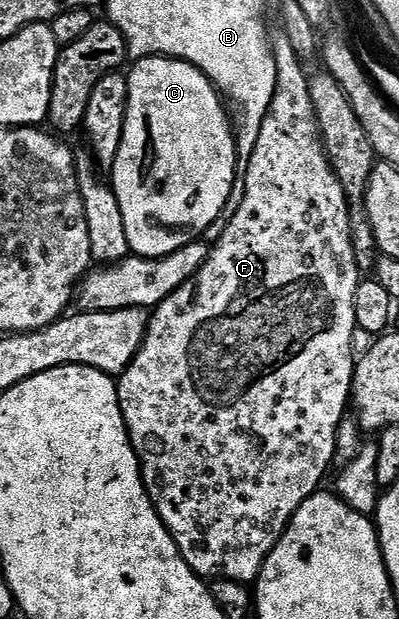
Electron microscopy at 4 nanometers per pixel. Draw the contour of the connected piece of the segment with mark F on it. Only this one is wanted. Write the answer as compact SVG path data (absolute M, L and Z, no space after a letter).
M282 29L276 33L271 39L277 66L275 97L267 109L267 117L261 122L259 141L255 141L255 149L243 167L243 205L239 205L239 213L231 217L231 225L223 229L223 237L219 237L219 241L209 247L209 256L197 270L195 278L188 279L182 287L175 289L175 293L171 293L171 297L152 308L143 345L128 369L117 379L123 421L129 430L129 440L135 449L137 460L141 463L141 476L149 500L153 502L163 525L177 542L179 553L190 569L206 581L230 579L246 585L256 580L265 558L281 540L285 526L292 521L299 505L303 505L307 497L318 491L324 484L321 482L324 481L325 474L333 467L335 437L341 420L346 418L353 393L353 335L358 334L353 306L355 289L363 278L355 261L353 216L349 213L349 198L345 196L339 177L333 172L321 140L315 105L311 105L306 64L296 55L294 46L287 39L287 33Z

